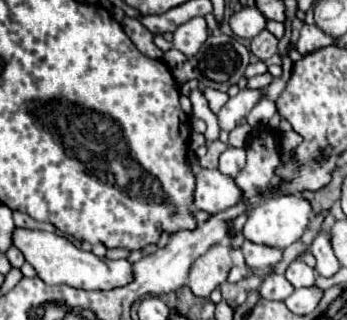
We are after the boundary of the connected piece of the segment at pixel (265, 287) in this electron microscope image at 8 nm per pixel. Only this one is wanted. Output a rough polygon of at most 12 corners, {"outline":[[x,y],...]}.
{"outline":[[280,273],[266,275],[258,295],[284,301],[294,287]]}

